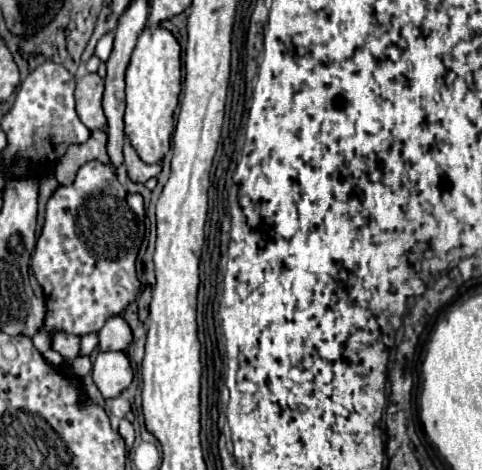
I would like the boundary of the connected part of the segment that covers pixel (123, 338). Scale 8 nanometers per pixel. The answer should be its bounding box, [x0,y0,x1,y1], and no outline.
[100,317,132,351]

